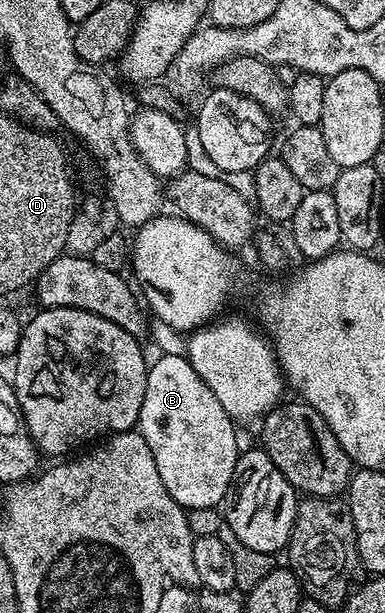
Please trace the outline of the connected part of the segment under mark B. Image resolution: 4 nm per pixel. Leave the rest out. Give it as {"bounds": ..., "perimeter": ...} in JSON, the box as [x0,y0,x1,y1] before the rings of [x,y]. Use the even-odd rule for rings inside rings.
{"bounds":[136,354,240,512],"perimeter":[[[159,354],[157,358],[146,369],[144,405],[140,405],[136,430],[152,449],[164,489],[181,507],[187,512],[218,507],[226,498],[240,454],[239,428],[186,355]]]}

